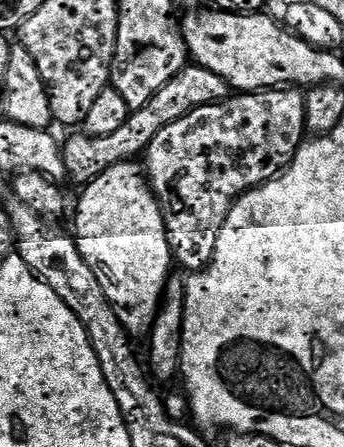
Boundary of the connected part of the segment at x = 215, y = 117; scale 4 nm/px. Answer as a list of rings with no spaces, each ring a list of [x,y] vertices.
[[[297,86],[233,94],[219,104],[191,110],[191,114],[179,118],[179,122],[171,122],[171,126],[163,126],[163,130],[155,134],[151,146],[143,153],[143,160],[153,193],[157,195],[161,213],[165,215],[165,229],[174,261],[180,267],[182,264],[190,268],[193,274],[208,268],[217,252],[223,222],[227,222],[227,214],[233,209],[238,196],[272,180],[274,176],[280,176],[292,164],[307,136],[305,97],[306,93]]]

